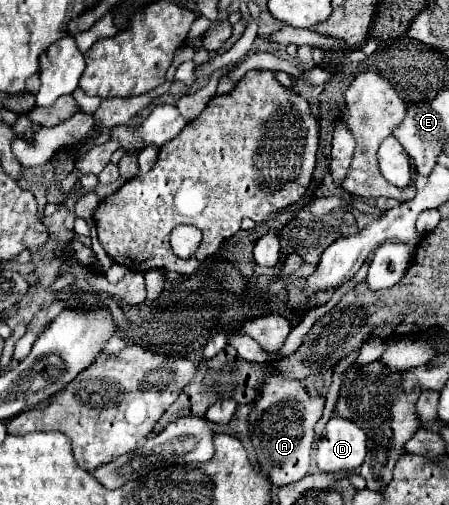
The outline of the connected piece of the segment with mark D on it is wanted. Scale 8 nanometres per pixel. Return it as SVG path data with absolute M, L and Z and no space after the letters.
M333 416L317 446L317 466L321 472L349 472L361 466L365 452L365 432L357 424Z

